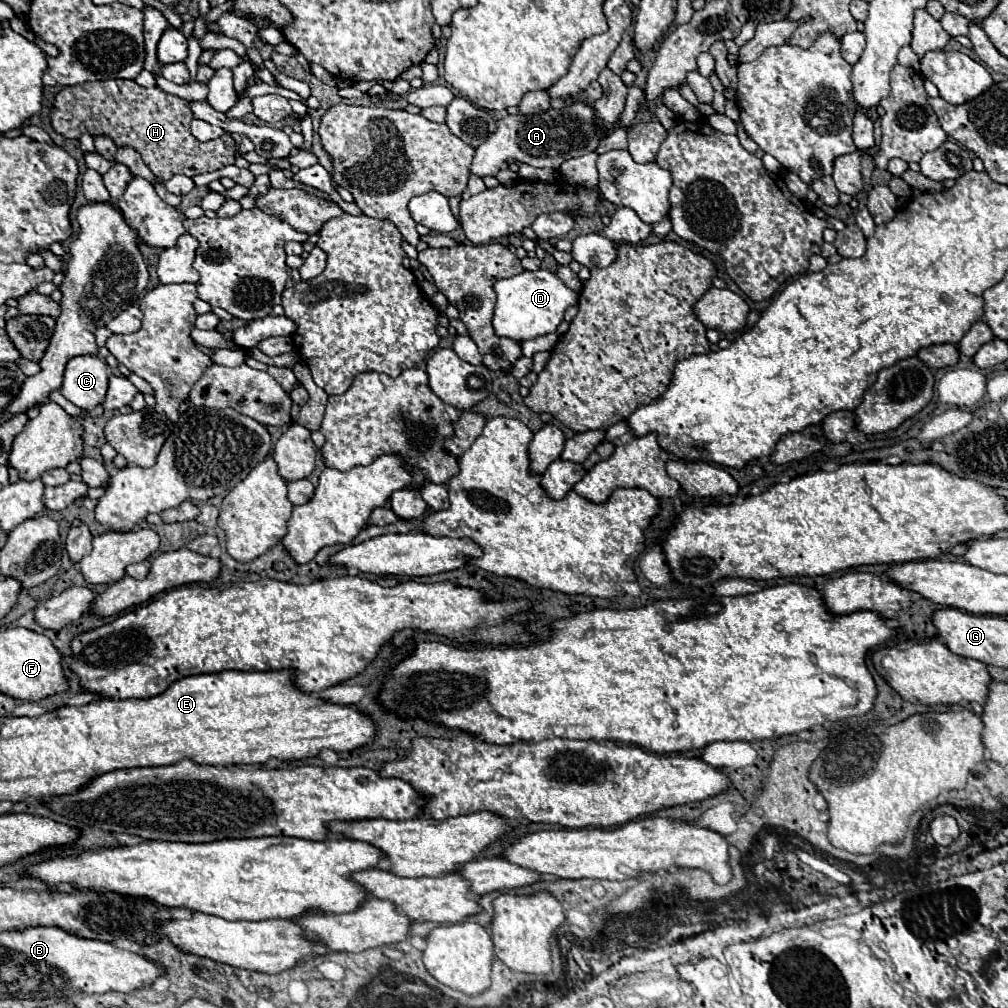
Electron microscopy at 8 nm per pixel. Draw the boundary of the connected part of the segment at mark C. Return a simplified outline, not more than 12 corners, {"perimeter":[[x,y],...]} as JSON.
{"perimeter":[[99,356],[71,358],[61,394],[83,410],[101,404],[109,372]]}

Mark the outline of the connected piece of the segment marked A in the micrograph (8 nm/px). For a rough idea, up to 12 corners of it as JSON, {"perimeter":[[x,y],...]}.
{"perimeter":[[591,104],[507,114],[475,148],[471,172],[513,160],[559,170],[595,152]]}

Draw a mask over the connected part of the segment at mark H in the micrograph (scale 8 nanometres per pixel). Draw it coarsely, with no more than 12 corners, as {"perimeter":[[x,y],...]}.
{"perimeter":[[135,80],[67,86],[55,132],[107,134],[163,182],[235,162],[187,100]]}

